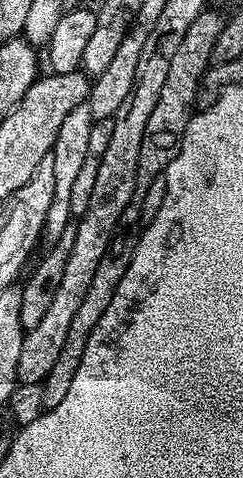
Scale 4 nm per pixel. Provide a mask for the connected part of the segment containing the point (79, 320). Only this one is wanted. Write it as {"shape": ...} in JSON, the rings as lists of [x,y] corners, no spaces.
{"shape":[[[136,233],[125,234],[122,238],[121,235],[114,237],[109,244],[109,251],[105,253],[103,260],[99,260],[99,268],[95,268],[95,277],[87,287],[87,296],[83,296],[83,304],[79,304],[79,312],[75,312],[75,316],[71,320],[71,328],[67,328],[67,340],[63,340],[63,352],[59,352],[59,360],[55,360],[55,368],[51,368],[51,372],[45,377],[43,385],[46,407],[59,404],[59,400],[63,400],[67,388],[71,388],[71,379],[75,377],[75,372],[79,369],[79,360],[83,360],[83,348],[87,344],[95,324],[99,324],[99,316],[103,312],[107,312],[107,304],[111,304],[111,296],[115,296],[115,288],[119,284],[123,272],[127,272],[127,264],[131,264],[131,256],[137,247],[137,240]]]}

